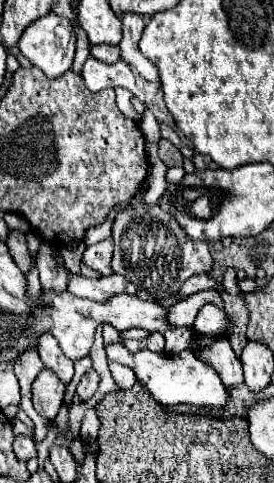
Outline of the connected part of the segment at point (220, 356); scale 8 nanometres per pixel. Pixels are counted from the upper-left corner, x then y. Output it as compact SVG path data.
M218 338L210 346L198 346L198 350L192 350L192 354L200 362L214 368L216 374L220 376L220 380L224 382L224 386L234 388L234 386L242 384L242 380L244 380L242 364L236 358L228 338Z

